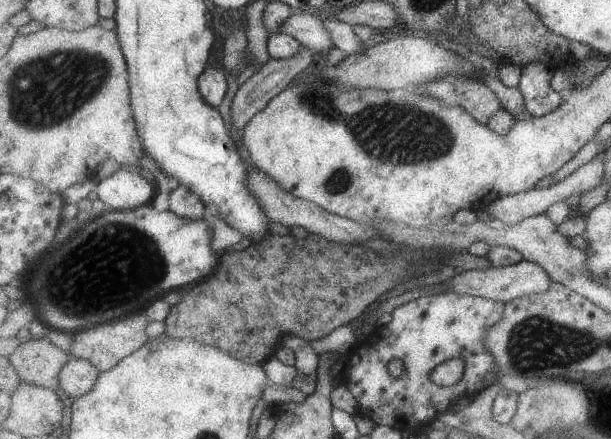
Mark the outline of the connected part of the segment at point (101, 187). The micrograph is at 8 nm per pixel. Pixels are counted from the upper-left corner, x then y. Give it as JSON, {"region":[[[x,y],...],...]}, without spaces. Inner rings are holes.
{"region":[[[125,167],[100,180],[95,190],[98,198],[115,211],[133,210],[153,198],[153,184],[137,170]]]}

